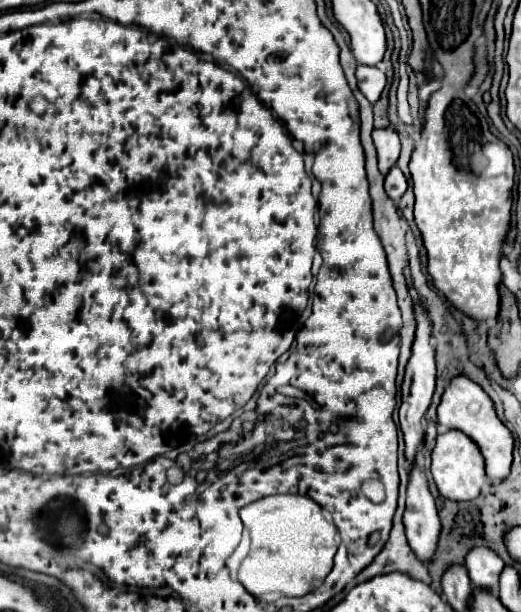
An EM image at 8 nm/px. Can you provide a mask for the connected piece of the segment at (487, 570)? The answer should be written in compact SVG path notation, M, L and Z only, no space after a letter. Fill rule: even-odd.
M478 547L466 555L466 569L470 581L480 591L498 591L500 571L504 571L502 559L484 547Z

